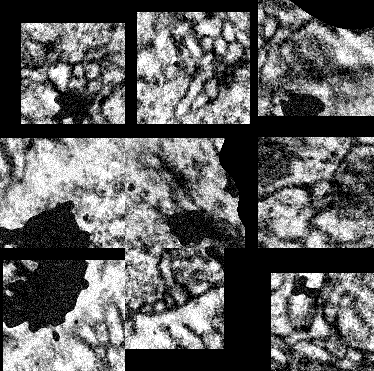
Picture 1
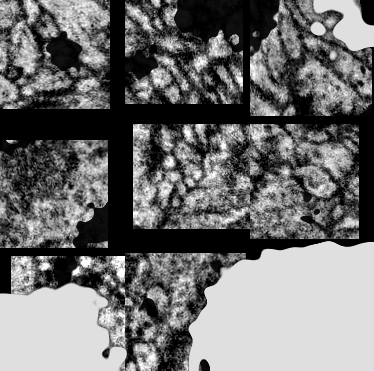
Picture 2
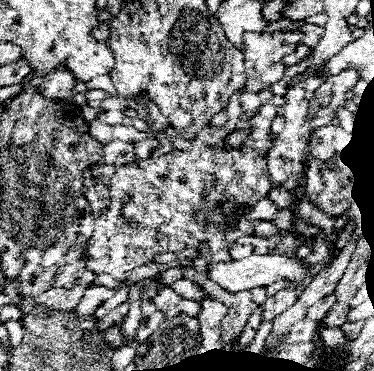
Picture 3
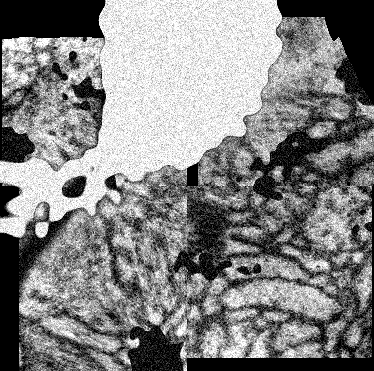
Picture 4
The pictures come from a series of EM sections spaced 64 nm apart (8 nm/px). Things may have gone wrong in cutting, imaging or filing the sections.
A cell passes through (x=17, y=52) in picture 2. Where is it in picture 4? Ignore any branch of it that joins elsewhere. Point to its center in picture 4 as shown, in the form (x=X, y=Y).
(x=339, y=109)

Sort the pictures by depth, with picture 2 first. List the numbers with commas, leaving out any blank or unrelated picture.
2, 4, 3, 1

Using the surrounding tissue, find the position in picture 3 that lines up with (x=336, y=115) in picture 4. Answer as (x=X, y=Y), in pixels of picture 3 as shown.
(x=307, y=40)

